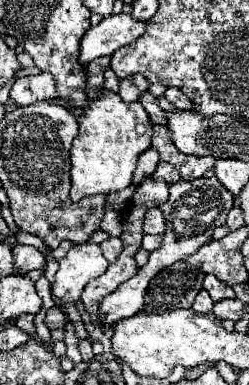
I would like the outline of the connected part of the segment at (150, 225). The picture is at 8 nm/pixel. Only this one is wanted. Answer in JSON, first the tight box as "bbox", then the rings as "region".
{"bbox":[143,207,166,233],"region":[[[157,207],[149,209],[149,211],[145,213],[145,221],[143,221],[143,231],[145,233],[164,233],[165,230],[166,226],[163,213],[161,213],[161,211],[157,211]]]}

